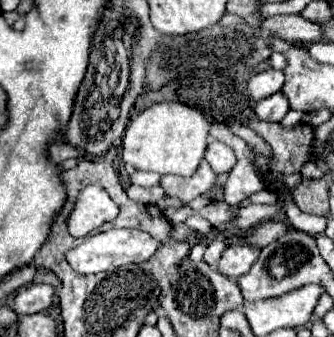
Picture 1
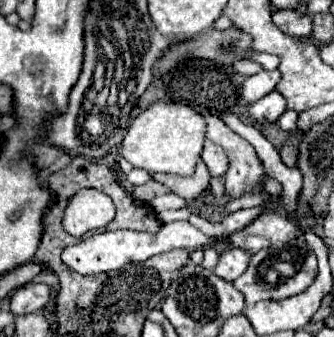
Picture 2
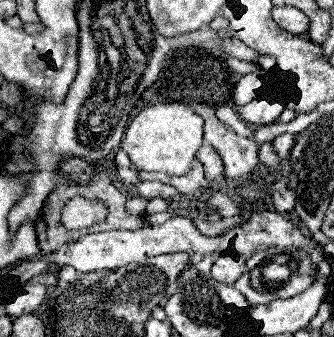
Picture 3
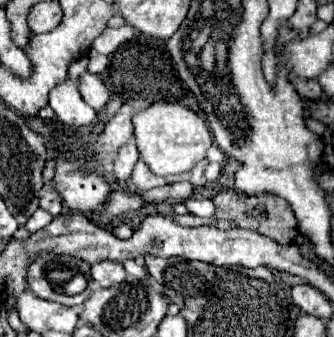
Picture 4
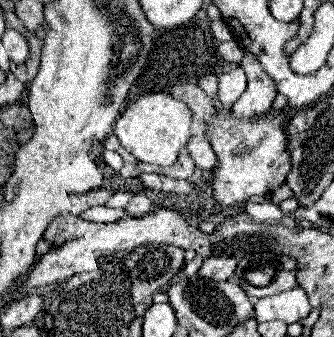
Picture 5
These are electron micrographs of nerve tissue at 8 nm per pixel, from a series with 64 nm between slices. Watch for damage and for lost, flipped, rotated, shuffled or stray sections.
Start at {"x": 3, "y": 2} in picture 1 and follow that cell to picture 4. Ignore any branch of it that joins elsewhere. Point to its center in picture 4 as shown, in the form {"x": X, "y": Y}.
{"x": 328, "y": 13}

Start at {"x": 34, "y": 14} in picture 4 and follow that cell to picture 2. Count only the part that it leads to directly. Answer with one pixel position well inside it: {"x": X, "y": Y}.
{"x": 296, "y": 24}

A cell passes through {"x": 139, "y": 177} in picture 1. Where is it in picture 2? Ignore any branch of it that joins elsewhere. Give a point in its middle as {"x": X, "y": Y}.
{"x": 138, "y": 177}

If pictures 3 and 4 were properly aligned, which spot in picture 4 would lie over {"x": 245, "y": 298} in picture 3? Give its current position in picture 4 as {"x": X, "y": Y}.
{"x": 88, "y": 298}

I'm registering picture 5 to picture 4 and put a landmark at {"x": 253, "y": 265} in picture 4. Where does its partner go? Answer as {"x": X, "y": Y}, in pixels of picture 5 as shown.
{"x": 84, "y": 275}

